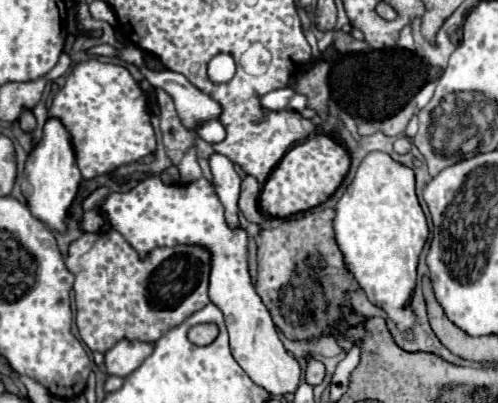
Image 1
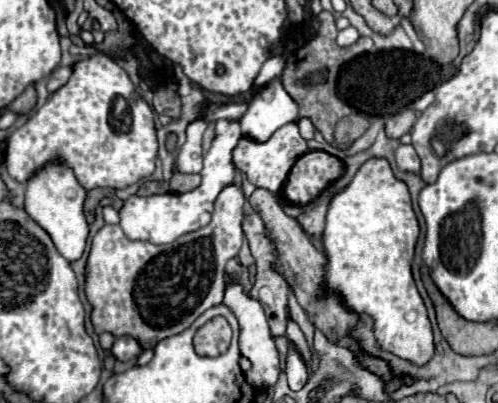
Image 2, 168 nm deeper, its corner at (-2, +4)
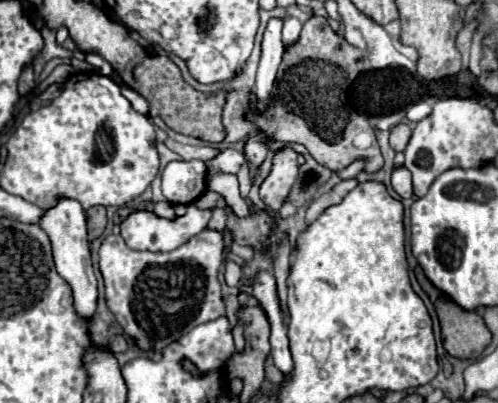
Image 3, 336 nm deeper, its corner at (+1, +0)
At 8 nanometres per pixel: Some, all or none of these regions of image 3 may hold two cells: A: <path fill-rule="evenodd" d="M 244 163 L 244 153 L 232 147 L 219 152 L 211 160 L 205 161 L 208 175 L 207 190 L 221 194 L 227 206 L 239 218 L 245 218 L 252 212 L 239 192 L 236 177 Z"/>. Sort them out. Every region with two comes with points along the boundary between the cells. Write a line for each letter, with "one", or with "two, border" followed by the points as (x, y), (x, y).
A: two, border (235, 175), (221, 170), (214, 170), (208, 176)

